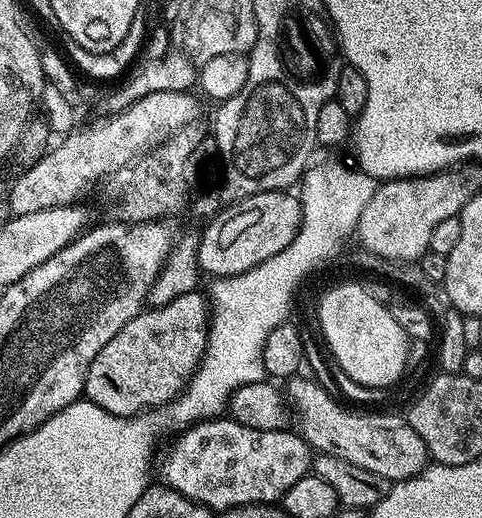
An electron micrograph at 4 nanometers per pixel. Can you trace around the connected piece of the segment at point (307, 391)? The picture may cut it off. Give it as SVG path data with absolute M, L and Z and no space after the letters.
M304 375L291 378L287 382L286 393L298 414L299 432L316 453L328 453L340 461L366 467L366 471L374 471L393 483L417 477L428 468L430 458L426 443L418 439L418 431L414 431L414 427L410 427L403 416L395 417L392 413L355 413L352 409L343 409L318 382L307 381Z

